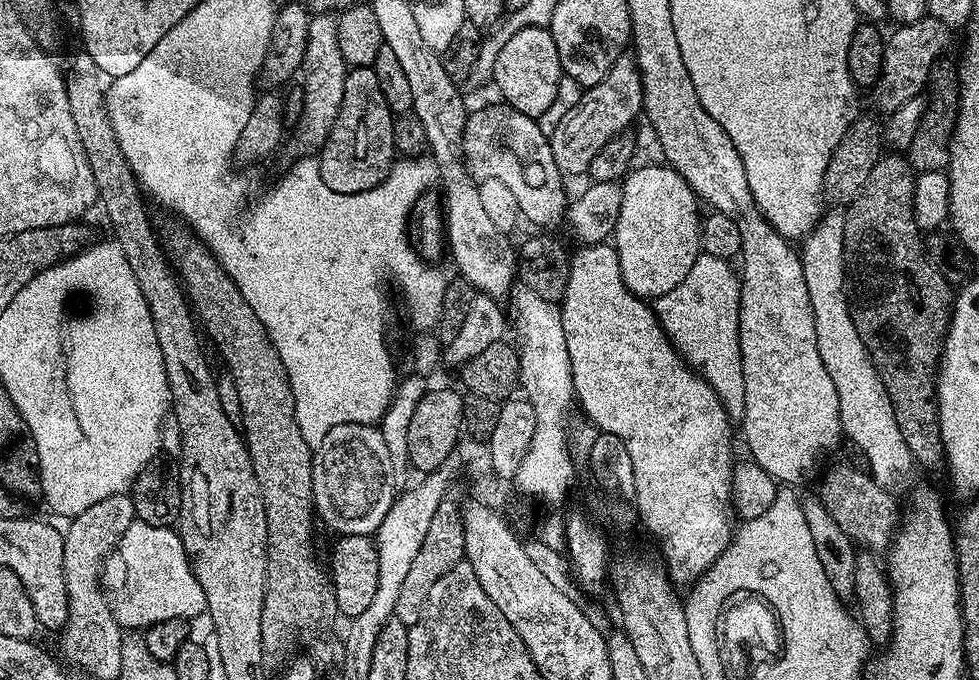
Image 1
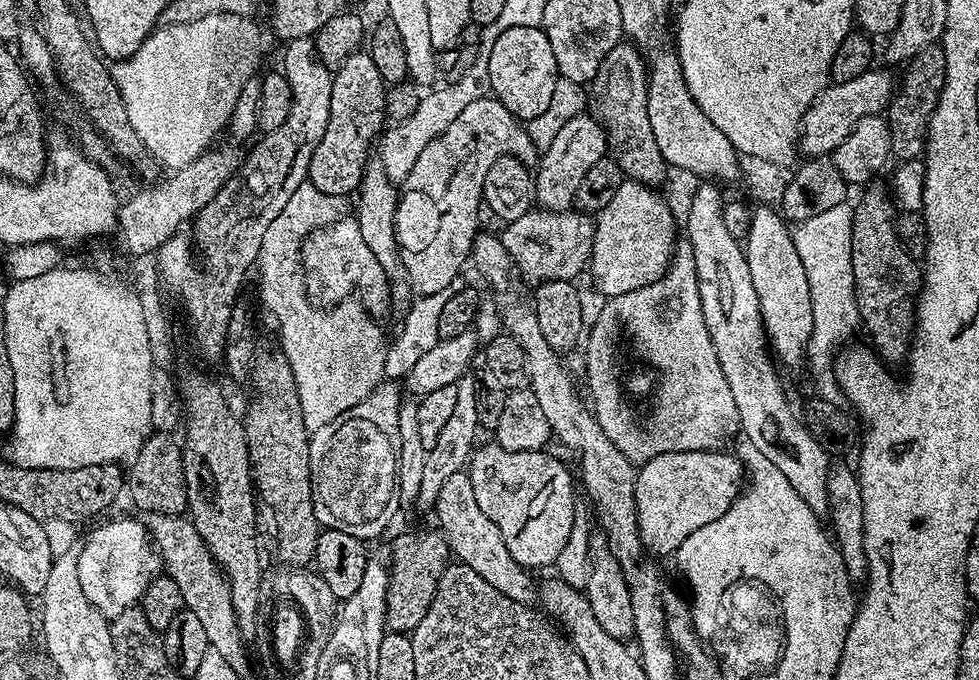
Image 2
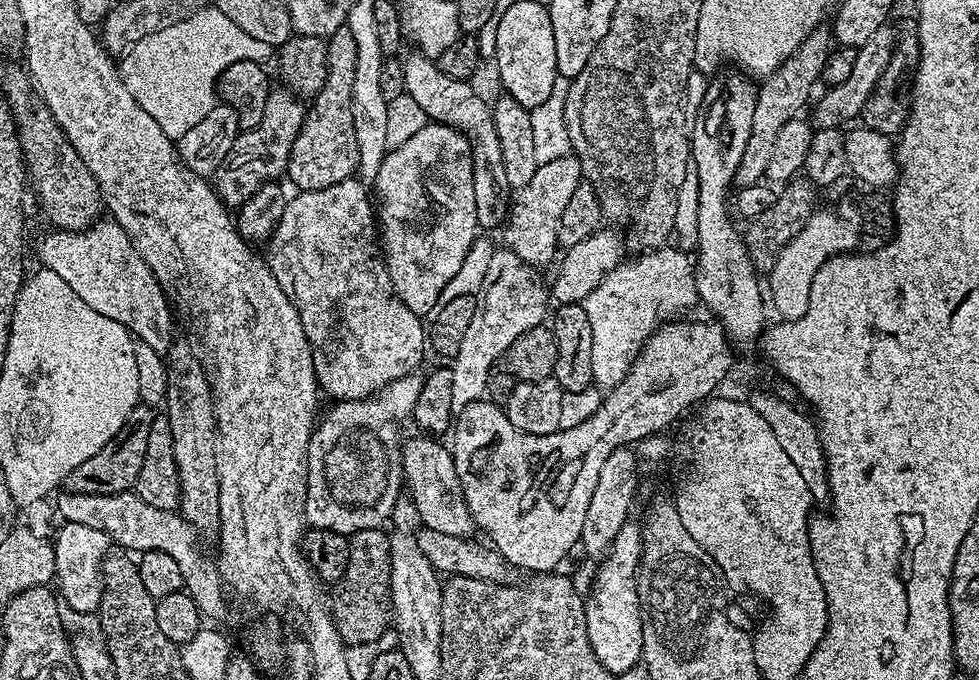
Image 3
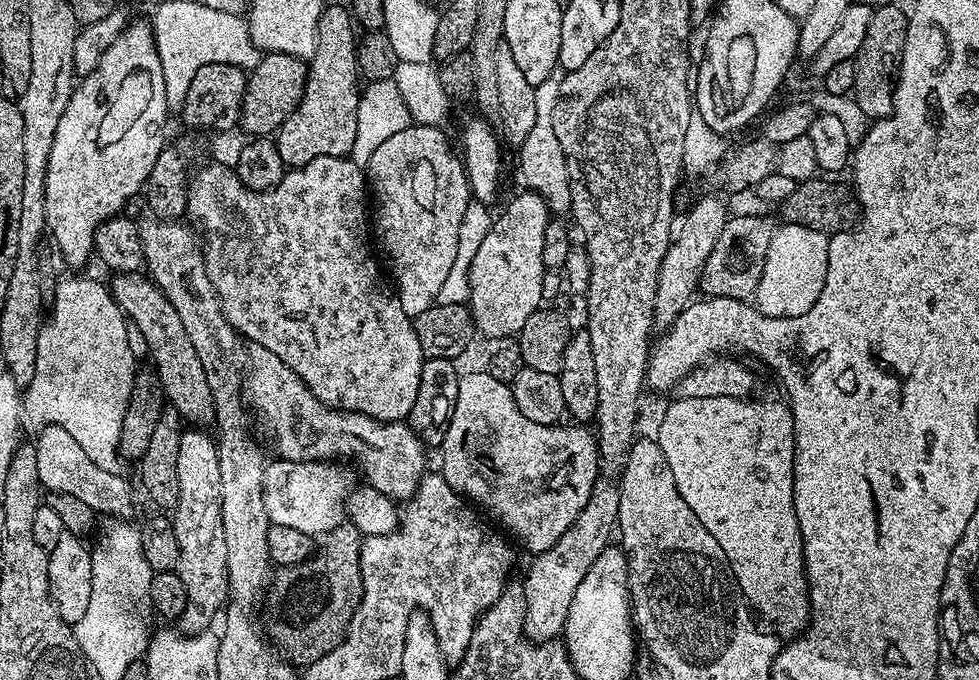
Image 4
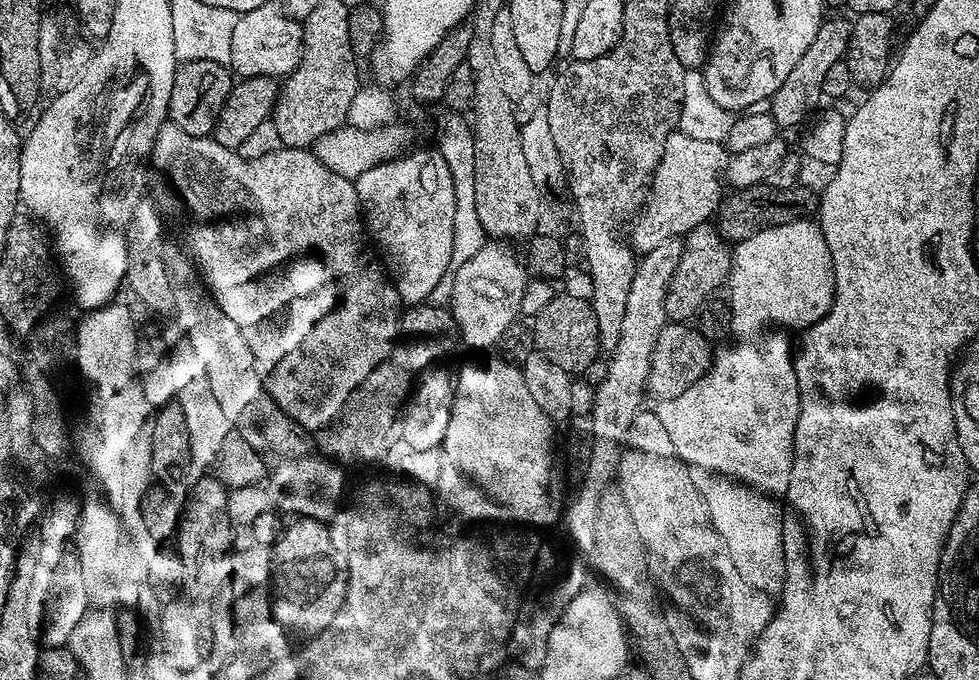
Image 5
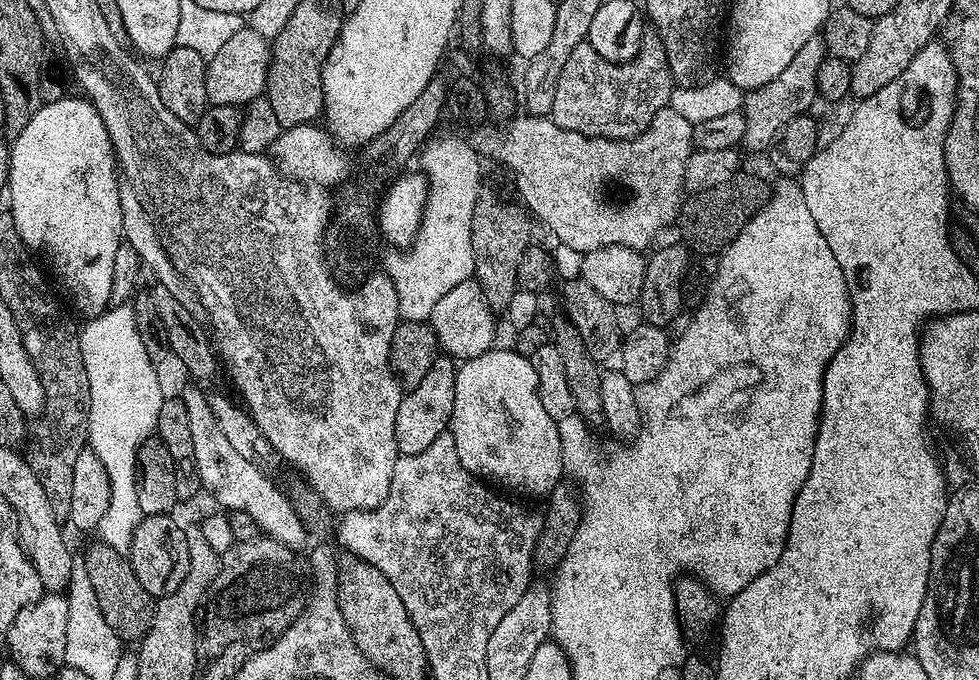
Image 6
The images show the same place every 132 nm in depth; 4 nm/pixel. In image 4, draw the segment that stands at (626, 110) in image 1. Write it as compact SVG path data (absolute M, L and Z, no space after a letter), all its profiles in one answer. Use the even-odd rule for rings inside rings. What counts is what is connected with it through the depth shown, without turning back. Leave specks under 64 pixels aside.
M531 190L523 191L509 202L501 216L493 219L486 238L482 238L482 246L478 246L472 256L472 265L468 267L470 294L467 307L472 313L475 331L488 336L489 341L519 334L522 326L526 326L526 318L541 311L545 303L542 238L546 238L550 213L543 196Z

